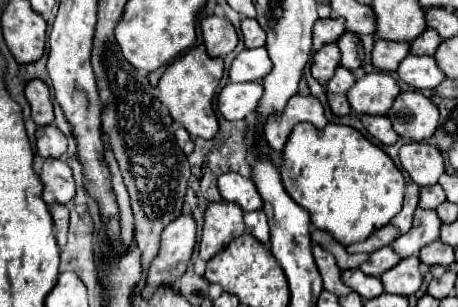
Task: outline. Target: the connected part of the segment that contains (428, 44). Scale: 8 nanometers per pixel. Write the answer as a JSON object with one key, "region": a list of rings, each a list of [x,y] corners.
{"region":[[[424,30],[412,44],[410,44],[410,52],[412,54],[426,54],[426,56],[434,56],[434,52],[440,46],[440,36],[434,30]]]}

